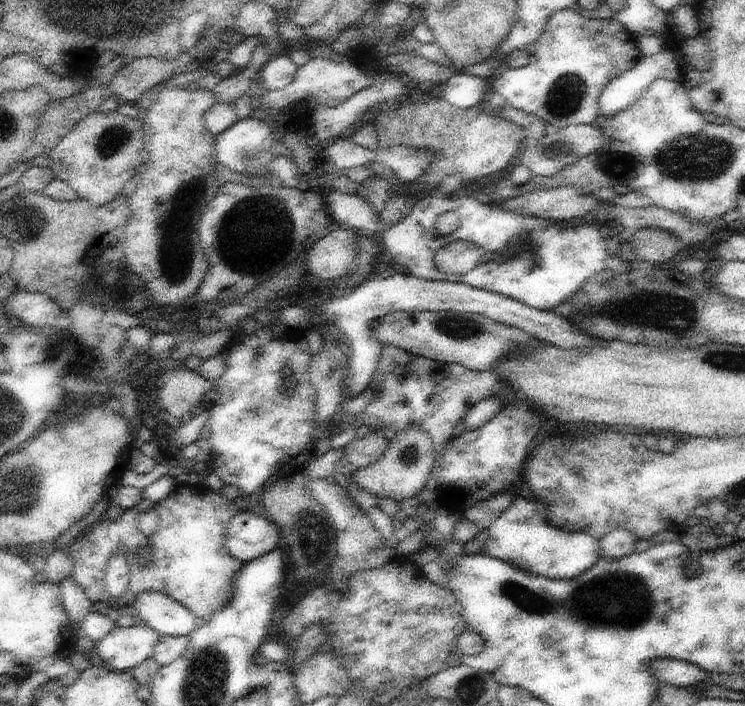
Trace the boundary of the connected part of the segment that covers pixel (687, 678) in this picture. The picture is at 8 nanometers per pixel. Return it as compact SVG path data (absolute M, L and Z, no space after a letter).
M655 659L650 669L660 684L684 689L702 683L710 674L694 664L679 659Z

